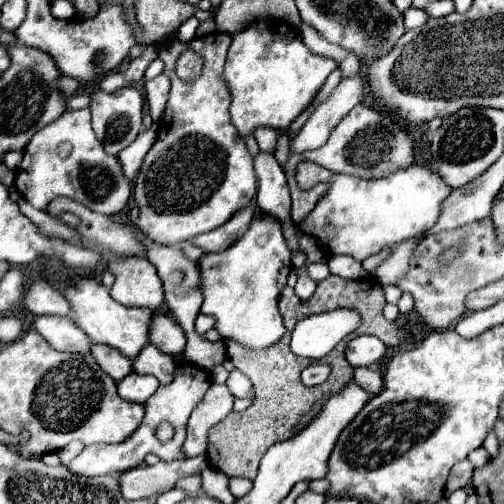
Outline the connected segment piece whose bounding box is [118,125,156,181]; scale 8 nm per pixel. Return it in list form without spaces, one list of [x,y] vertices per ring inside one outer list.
[[[152,125],[152,129],[148,129],[148,131],[142,131],[130,147],[126,147],[126,149],[122,149],[122,153],[118,153],[122,173],[128,181],[134,181],[134,177],[138,175],[138,169],[142,167],[142,161],[144,161],[146,153],[150,151],[150,147],[154,145],[154,141],[156,141],[156,125]]]

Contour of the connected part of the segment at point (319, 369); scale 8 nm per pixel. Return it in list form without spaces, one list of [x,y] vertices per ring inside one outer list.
[[[312,363],[310,367],[306,367],[302,371],[302,383],[306,387],[314,387],[314,385],[324,383],[328,379],[328,375],[330,375],[330,365],[326,365],[326,363]]]

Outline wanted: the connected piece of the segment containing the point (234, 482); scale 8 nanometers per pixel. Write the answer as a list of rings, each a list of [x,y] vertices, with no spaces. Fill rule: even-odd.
[[[232,477],[228,487],[230,487],[230,493],[238,499],[238,497],[244,497],[252,489],[252,481],[250,479],[242,479],[242,477]]]

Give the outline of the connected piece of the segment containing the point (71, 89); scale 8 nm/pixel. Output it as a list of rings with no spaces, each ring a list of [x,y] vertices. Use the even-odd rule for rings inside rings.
[[[60,77],[58,79],[58,89],[62,89],[64,97],[72,97],[78,87],[80,87],[80,83],[76,79],[72,79],[72,77]]]

